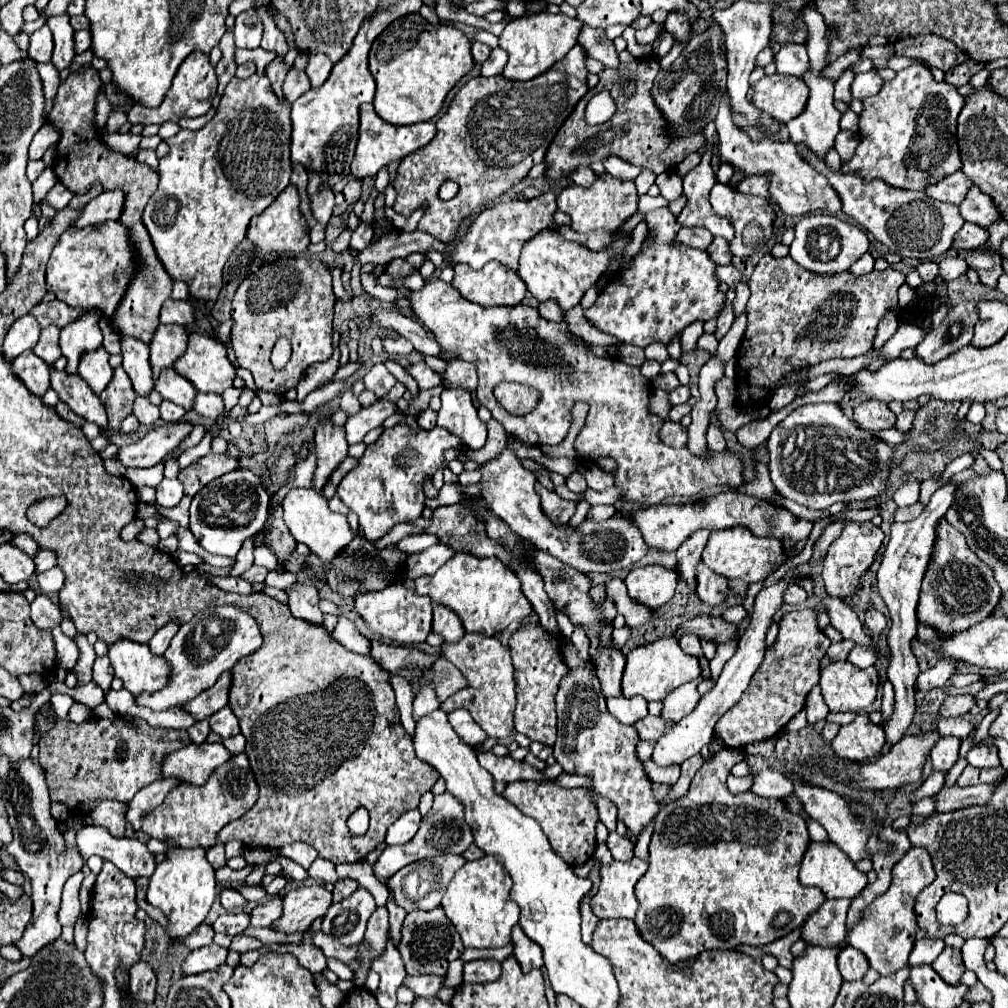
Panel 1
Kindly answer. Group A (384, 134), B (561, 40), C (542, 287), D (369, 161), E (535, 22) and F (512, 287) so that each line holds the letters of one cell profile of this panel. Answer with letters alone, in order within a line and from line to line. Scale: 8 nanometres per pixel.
A D
B E
C
F

